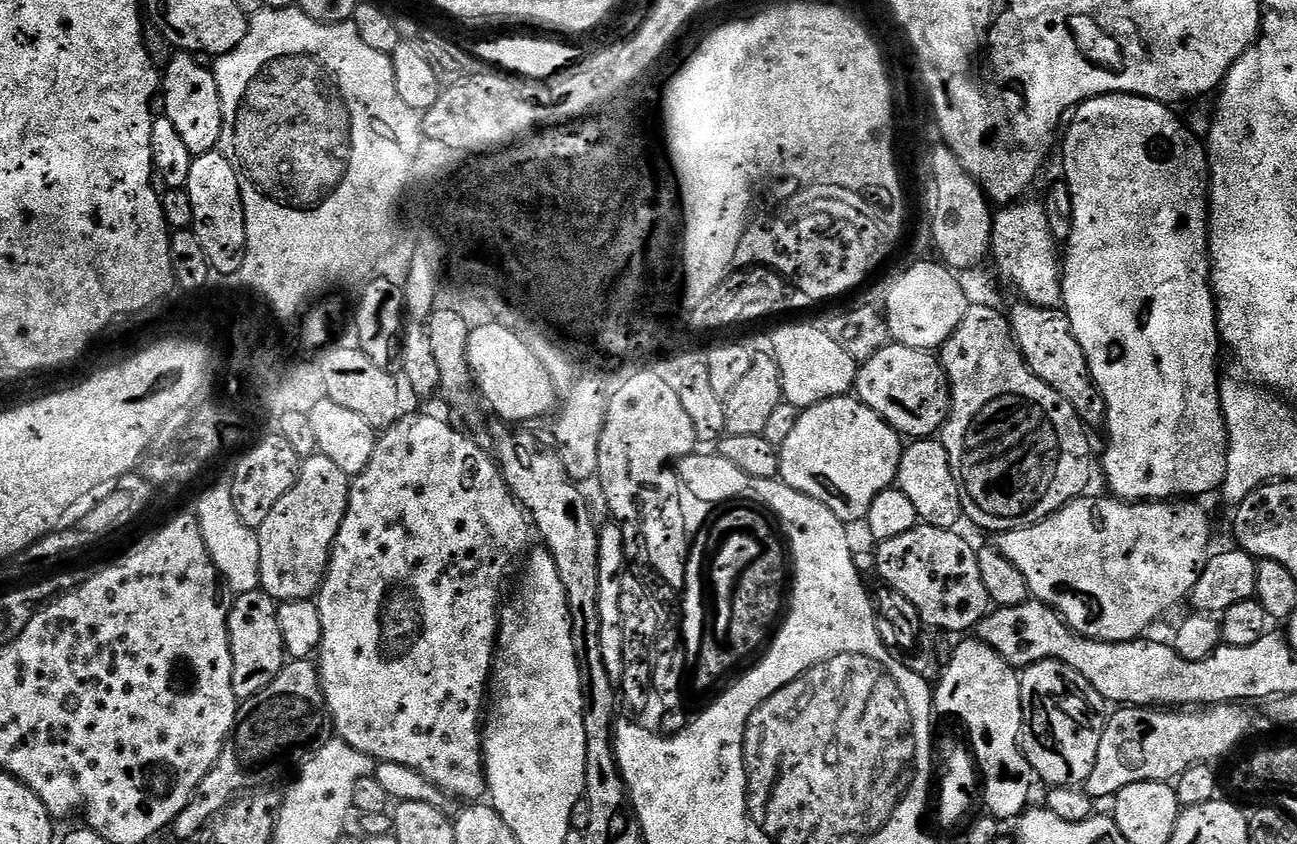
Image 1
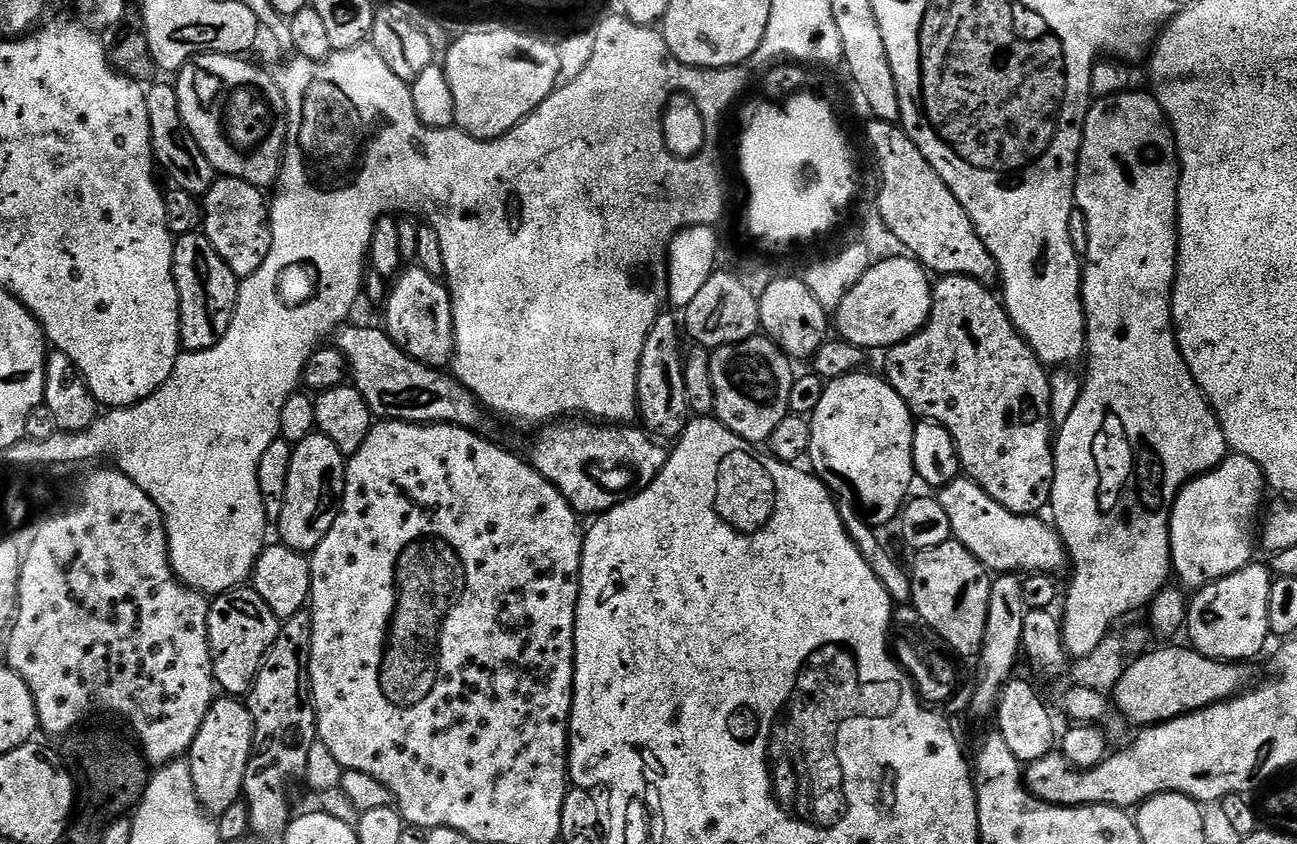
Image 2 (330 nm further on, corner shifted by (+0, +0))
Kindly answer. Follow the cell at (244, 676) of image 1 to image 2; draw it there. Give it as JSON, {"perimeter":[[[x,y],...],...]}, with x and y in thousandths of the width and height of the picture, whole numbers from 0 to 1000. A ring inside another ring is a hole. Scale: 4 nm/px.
{"perimeter":[[[193,694],[177,697],[176,700],[163,707],[160,717],[160,759],[163,776],[163,797],[167,800],[167,812],[172,819],[173,815],[177,826],[187,826],[194,816],[200,796],[200,786],[204,782],[204,776],[214,756],[217,738],[211,723],[208,723],[208,718],[205,718],[205,713],[202,713],[200,705]]]}

